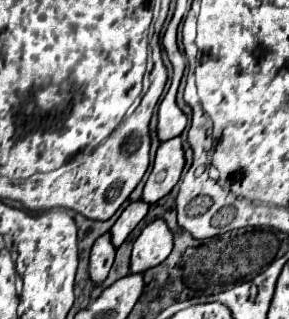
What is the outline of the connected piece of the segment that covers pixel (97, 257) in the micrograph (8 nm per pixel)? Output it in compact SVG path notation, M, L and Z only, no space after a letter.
M108 233L96 239L92 253L90 253L90 265L88 265L88 275L90 275L92 283L100 285L108 277L108 271L110 271L112 261L114 261L114 253L116 253L116 249L110 243Z

